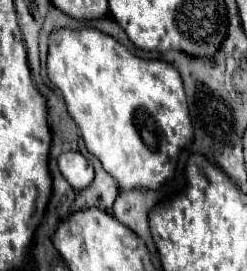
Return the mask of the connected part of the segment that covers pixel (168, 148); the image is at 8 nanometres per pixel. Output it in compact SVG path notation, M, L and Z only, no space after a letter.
M59 29L49 39L47 73L63 93L85 147L101 161L103 169L117 181L119 189L155 191L165 181L173 179L181 149L193 141L193 125L177 69L165 61L141 59L127 51L127 47L123 47L119 41L97 29Z

